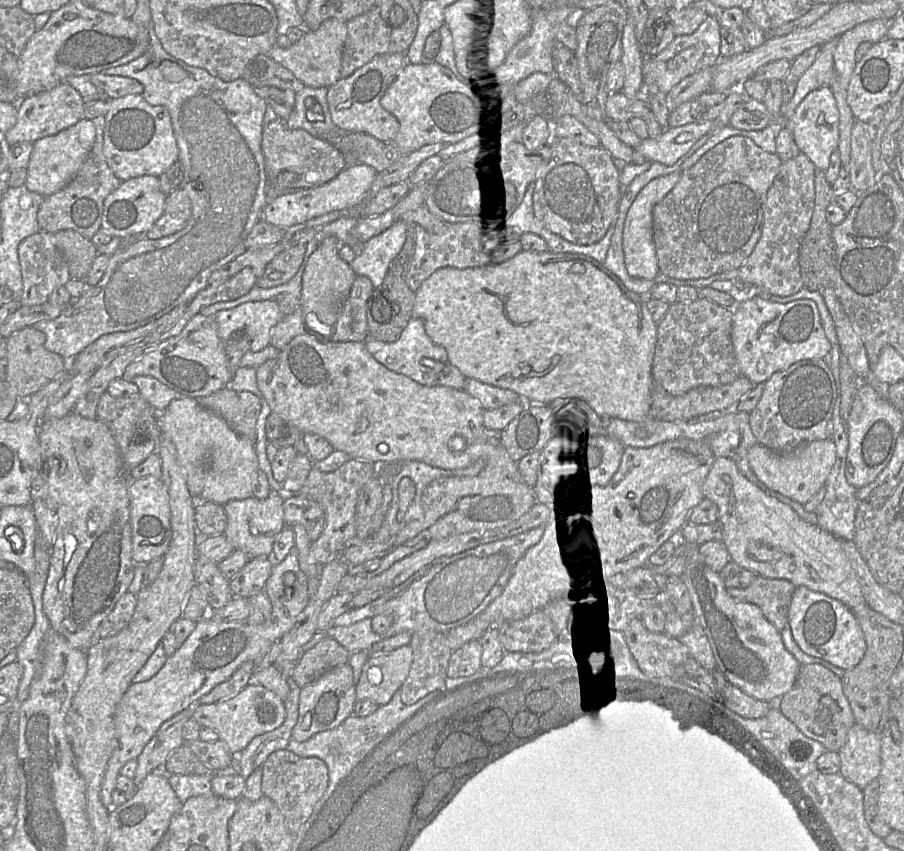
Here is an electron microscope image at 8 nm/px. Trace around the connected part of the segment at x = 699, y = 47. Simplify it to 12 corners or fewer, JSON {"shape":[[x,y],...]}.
{"shape":[[707,15],[657,55],[644,47],[644,83],[667,94],[721,57],[720,27]]}

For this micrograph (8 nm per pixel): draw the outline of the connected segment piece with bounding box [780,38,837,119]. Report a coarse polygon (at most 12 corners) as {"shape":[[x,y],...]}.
{"shape":[[837,38],[820,47],[813,64],[796,81],[795,92],[780,109],[793,115],[803,98],[836,79],[833,54]]}

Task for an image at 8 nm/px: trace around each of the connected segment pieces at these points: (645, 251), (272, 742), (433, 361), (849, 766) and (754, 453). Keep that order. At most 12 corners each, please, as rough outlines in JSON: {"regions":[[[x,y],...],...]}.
{"regions":[[[682,171],[651,180],[627,212],[623,251],[627,273],[650,280],[660,272],[653,209]],[[287,678],[281,726],[254,737],[237,755],[236,773],[247,779],[268,756],[286,749],[298,718],[301,688]],[[413,317],[397,341],[369,337],[368,352],[387,369],[437,385],[446,349]],[[855,724],[838,751],[861,789],[878,779],[881,734]],[[833,440],[748,461],[763,485],[804,505],[825,485]]]}

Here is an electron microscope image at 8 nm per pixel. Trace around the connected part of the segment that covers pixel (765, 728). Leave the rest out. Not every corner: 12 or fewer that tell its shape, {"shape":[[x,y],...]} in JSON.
{"shape":[[714,704],[751,731],[799,780],[828,751],[781,712],[744,718]]}

